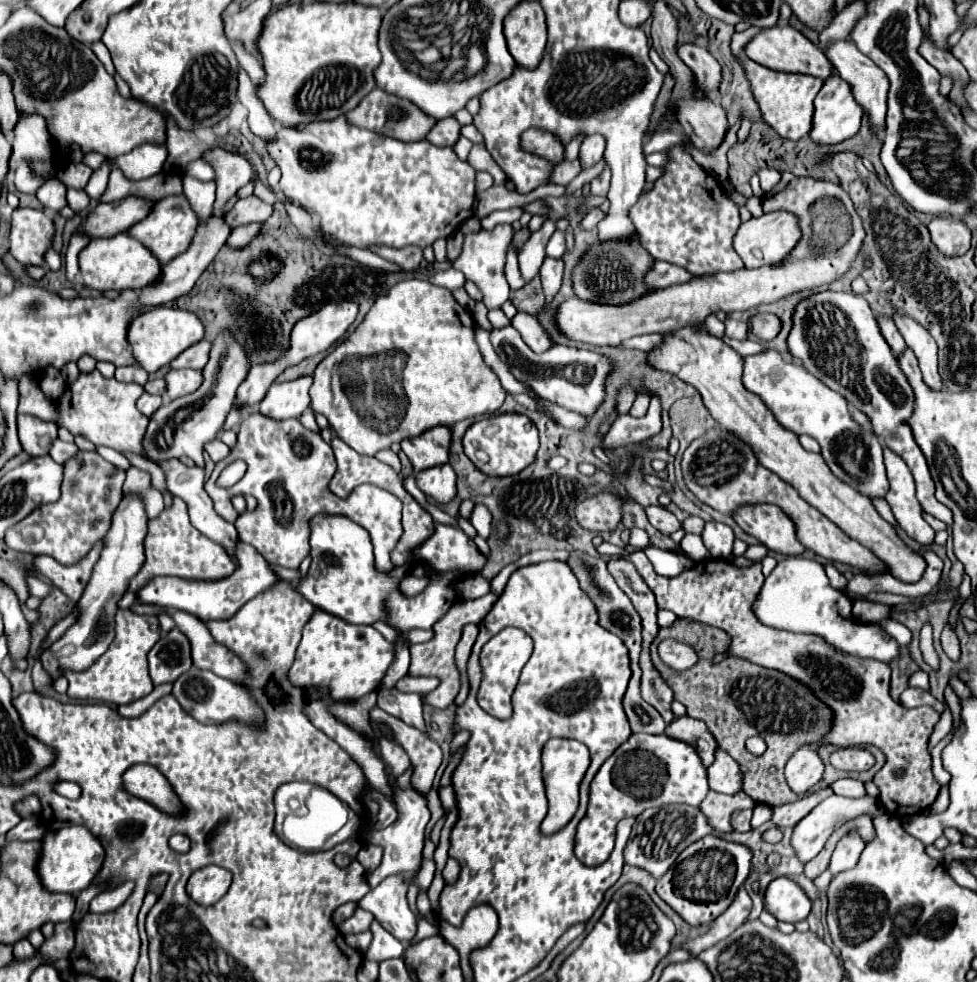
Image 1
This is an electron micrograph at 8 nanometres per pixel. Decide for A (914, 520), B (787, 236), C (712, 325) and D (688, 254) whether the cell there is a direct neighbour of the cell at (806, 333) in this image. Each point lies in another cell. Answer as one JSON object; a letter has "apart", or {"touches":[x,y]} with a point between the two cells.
{"A":{"touches":[909,472]},"B":"apart","C":"apart","D":"apart"}

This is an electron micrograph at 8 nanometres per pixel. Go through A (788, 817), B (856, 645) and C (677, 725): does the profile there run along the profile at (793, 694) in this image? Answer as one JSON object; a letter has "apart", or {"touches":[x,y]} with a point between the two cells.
{"A":{"touches":[785,801]},"B":"apart","C":{"touches":[707,727]}}

